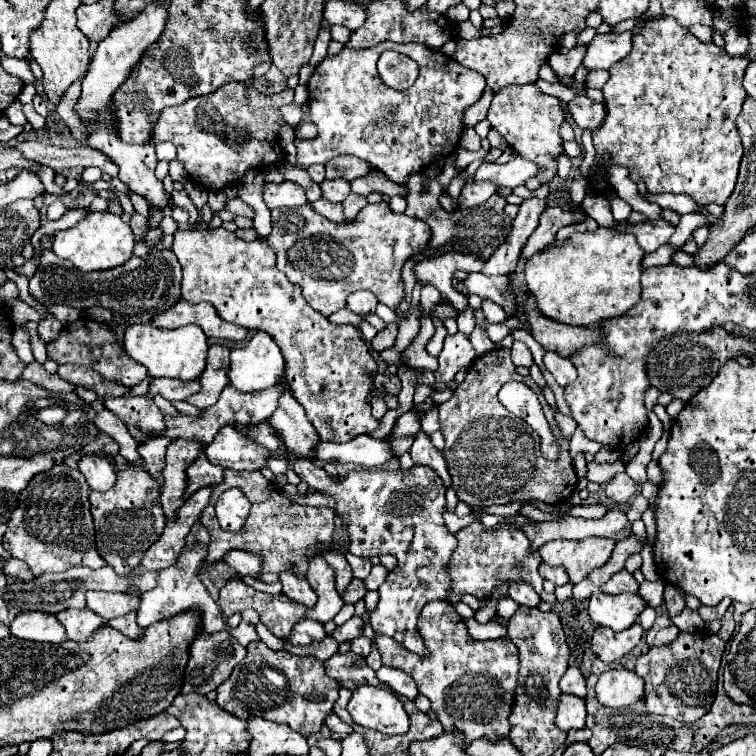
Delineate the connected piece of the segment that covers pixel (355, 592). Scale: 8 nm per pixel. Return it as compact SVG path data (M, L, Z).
M352 580L352 584L348 586L348 592L344 592L344 602L346 604L356 604L358 600L364 598L366 594L366 584L362 580Z

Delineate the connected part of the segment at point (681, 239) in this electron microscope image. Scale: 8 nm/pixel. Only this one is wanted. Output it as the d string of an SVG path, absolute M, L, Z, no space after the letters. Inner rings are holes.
M696 212L684 214L684 216L680 218L680 222L678 222L678 226L676 226L674 236L670 238L670 246L672 246L672 248L682 246L682 244L690 238L690 232L692 232L696 226L704 224L704 222L706 222L706 218L704 218L702 214L696 214Z

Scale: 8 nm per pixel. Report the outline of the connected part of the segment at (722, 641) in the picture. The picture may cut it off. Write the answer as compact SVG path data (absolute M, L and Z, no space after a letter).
M732 608L722 616L722 636L680 632L676 640L662 648L650 648L648 654L636 660L636 674L644 680L644 704L648 712L662 714L680 722L696 722L702 718L716 696L716 678L724 646L734 632Z

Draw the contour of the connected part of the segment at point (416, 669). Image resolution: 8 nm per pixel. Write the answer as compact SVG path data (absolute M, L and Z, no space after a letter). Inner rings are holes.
M444 600L428 602L422 608L420 618L418 618L418 632L428 650L428 656L424 658L418 654L412 654L408 648L398 644L394 638L376 634L376 646L382 656L382 664L410 674L418 686L418 692L424 694L432 702L432 710L436 712L436 718L440 720L444 730L462 732L466 736L466 746L472 740L478 740L480 736L488 736L490 740L496 740L498 736L508 736L510 732L508 716L510 716L510 706L514 702L514 688L518 680L518 648L514 646L514 642L510 638L498 638L498 640L486 640L486 642L472 640L466 630L464 618L454 610L454 606L450 606ZM466 690L468 690L468 700L470 700L468 704L464 704L462 700L462 694Z

